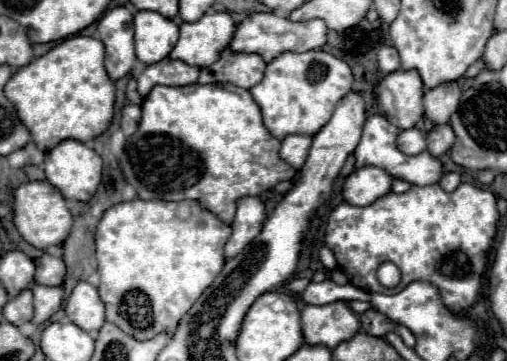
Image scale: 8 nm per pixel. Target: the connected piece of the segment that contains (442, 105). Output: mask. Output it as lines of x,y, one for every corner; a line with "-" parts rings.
444,83
434,89
428,89
424,93
424,115
436,125
448,123
454,109
458,109
460,95
462,91
456,83

